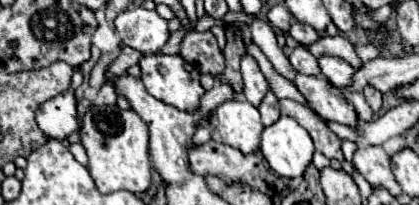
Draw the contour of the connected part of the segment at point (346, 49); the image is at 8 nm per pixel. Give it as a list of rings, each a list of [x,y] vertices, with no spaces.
[[[322,37],[316,45],[308,47],[308,51],[314,57],[322,57],[322,55],[340,57],[340,59],[348,61],[354,69],[358,69],[358,65],[362,65],[362,59],[356,55],[354,45],[348,39],[344,39],[344,37]]]

